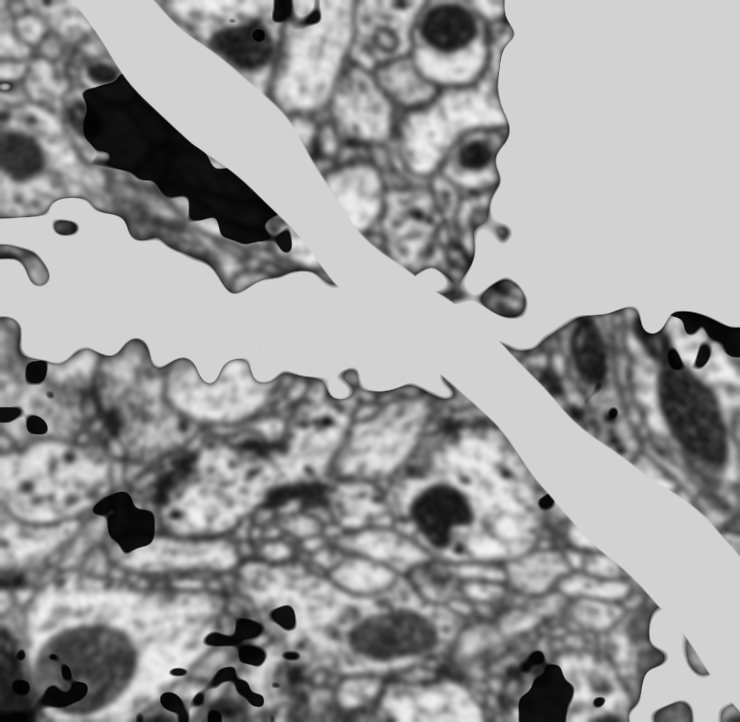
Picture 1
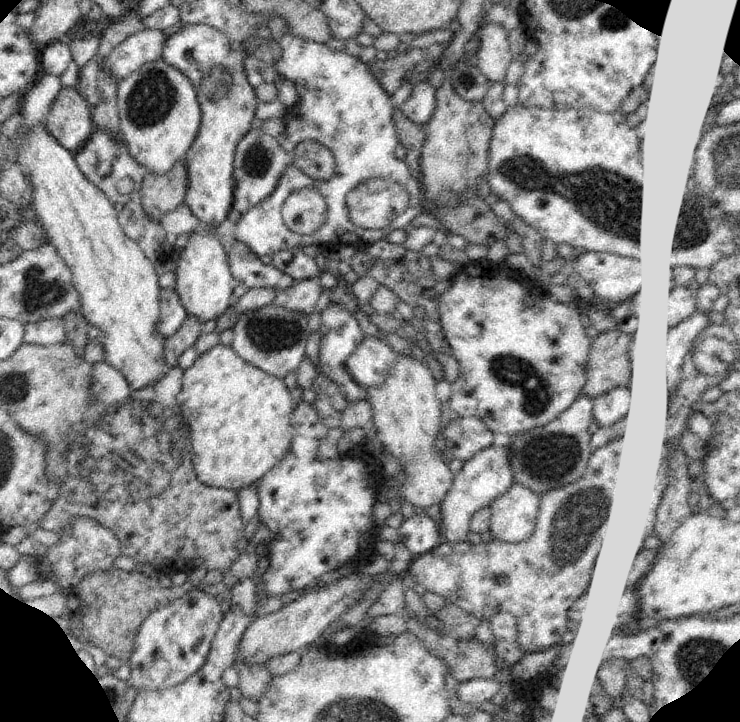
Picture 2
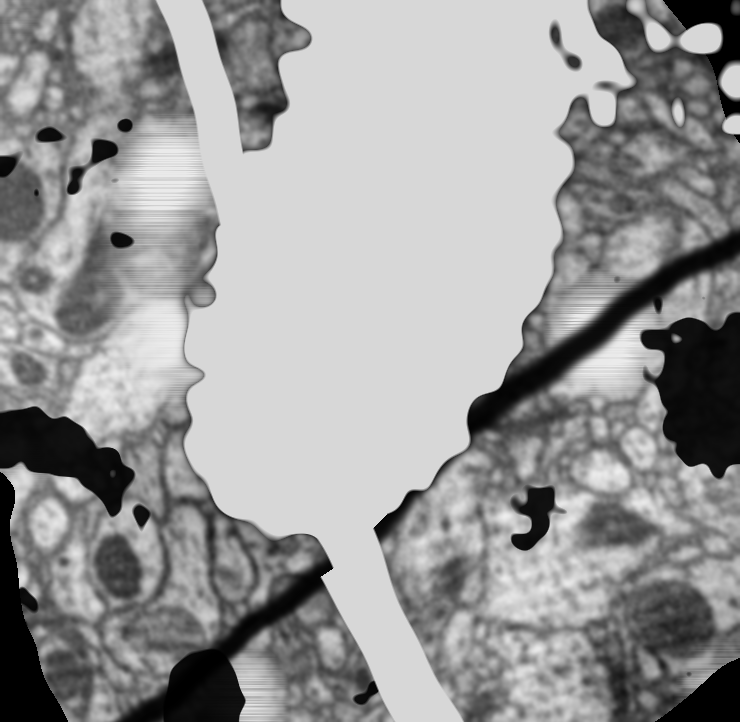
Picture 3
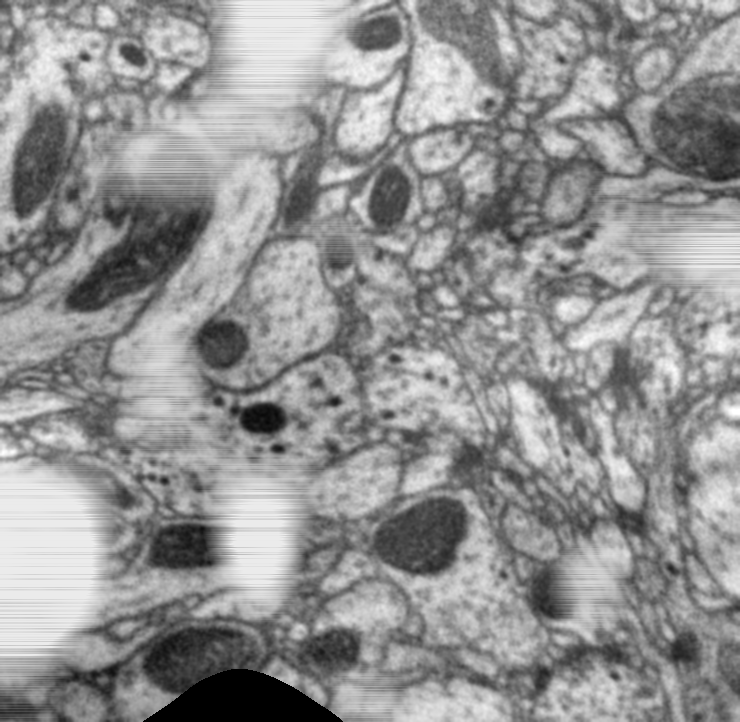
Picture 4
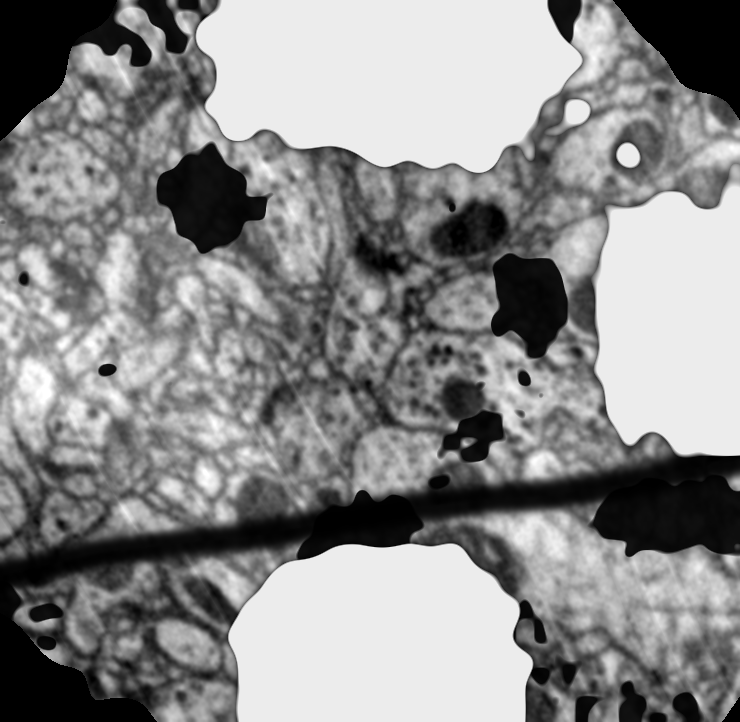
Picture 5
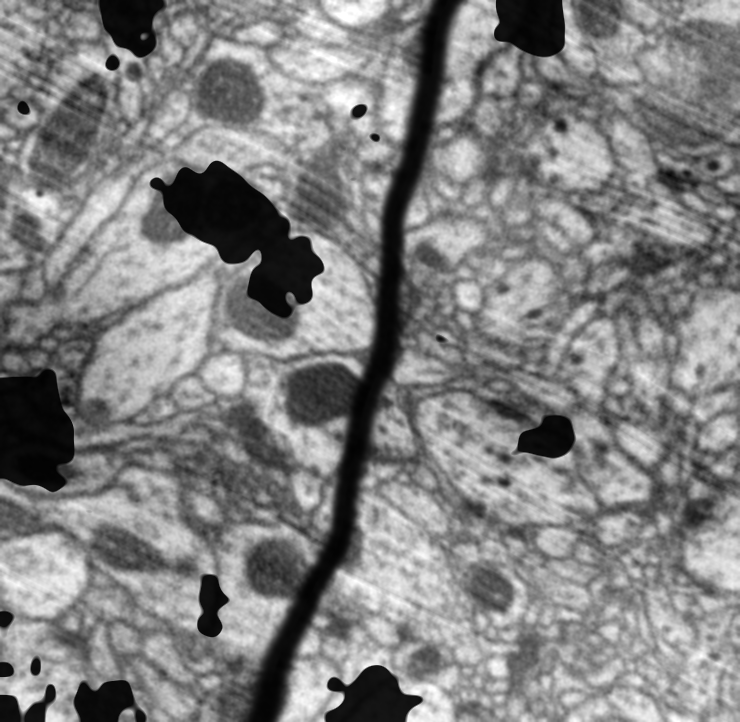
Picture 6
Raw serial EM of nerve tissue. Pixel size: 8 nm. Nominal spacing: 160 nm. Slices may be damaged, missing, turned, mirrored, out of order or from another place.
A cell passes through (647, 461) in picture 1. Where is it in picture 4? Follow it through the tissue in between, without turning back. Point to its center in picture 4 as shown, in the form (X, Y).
(624, 483)

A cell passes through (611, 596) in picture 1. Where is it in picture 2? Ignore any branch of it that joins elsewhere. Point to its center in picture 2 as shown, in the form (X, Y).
(675, 344)

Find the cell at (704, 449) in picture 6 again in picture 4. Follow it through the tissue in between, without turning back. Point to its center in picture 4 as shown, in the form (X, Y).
(736, 404)

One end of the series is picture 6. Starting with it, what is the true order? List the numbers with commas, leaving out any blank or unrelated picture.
6, 5, 4, 3, 2, 1

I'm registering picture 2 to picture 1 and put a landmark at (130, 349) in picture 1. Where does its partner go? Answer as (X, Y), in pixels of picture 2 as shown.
(152, 513)

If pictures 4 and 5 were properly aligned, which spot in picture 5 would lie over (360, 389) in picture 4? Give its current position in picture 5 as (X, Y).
(393, 376)

